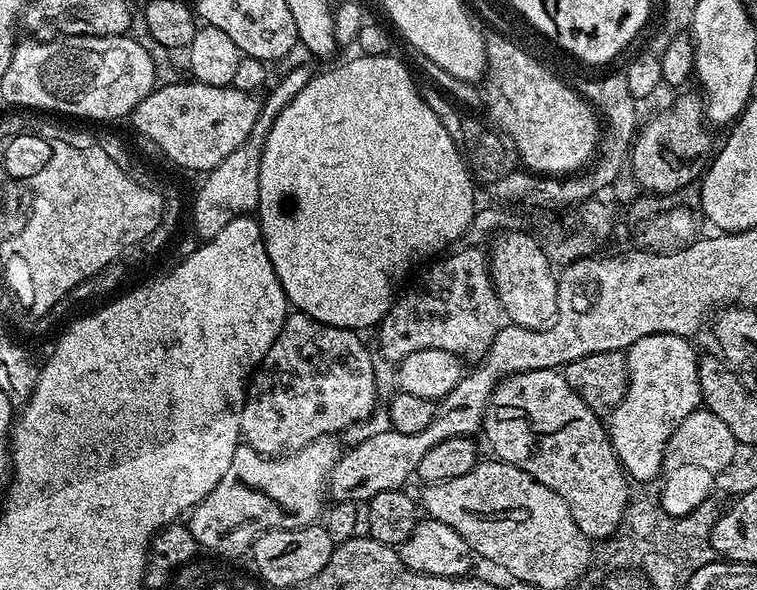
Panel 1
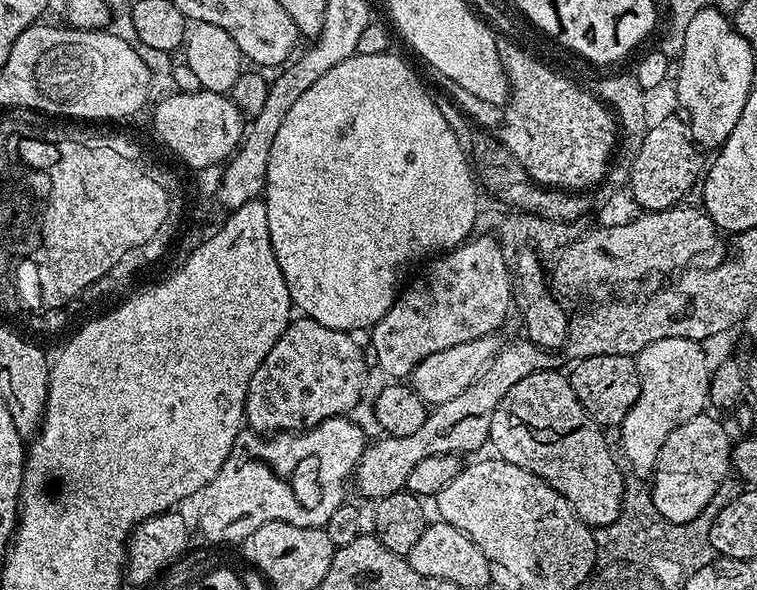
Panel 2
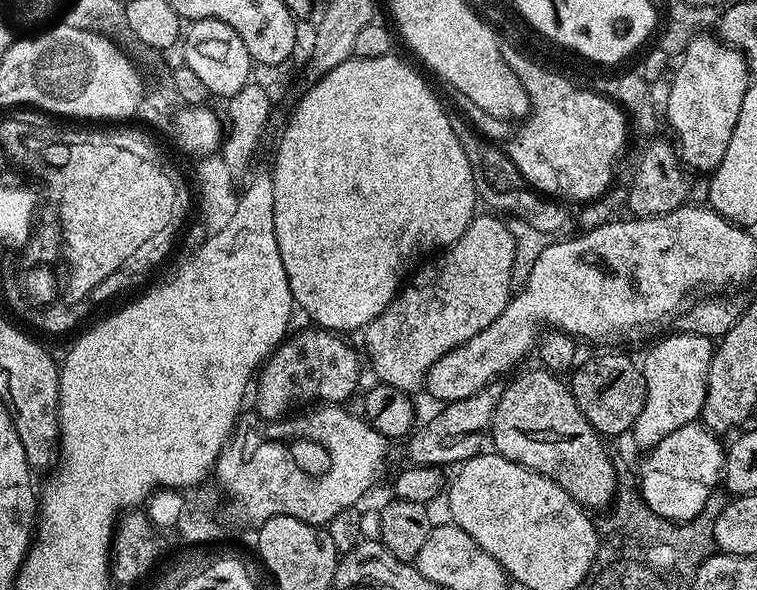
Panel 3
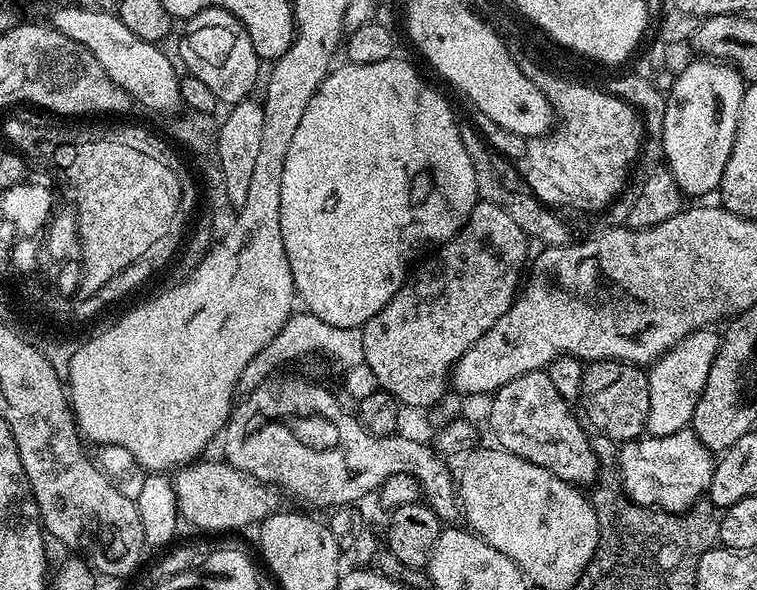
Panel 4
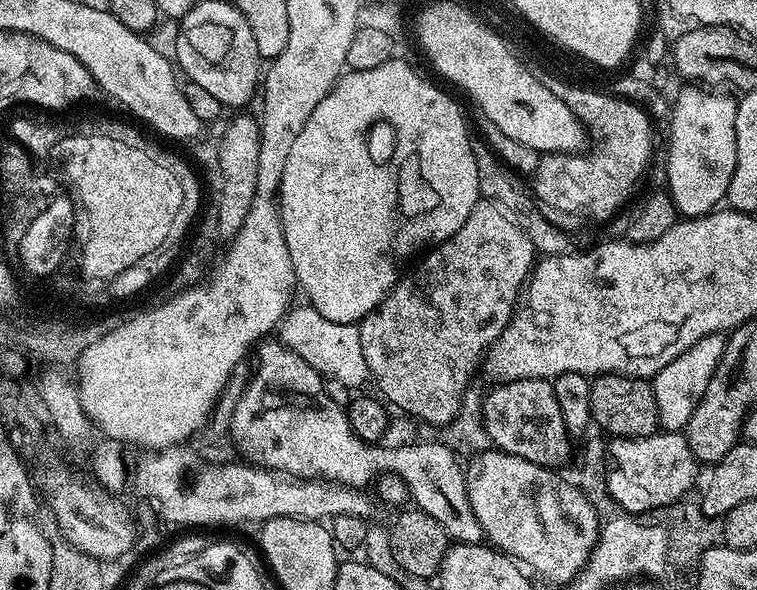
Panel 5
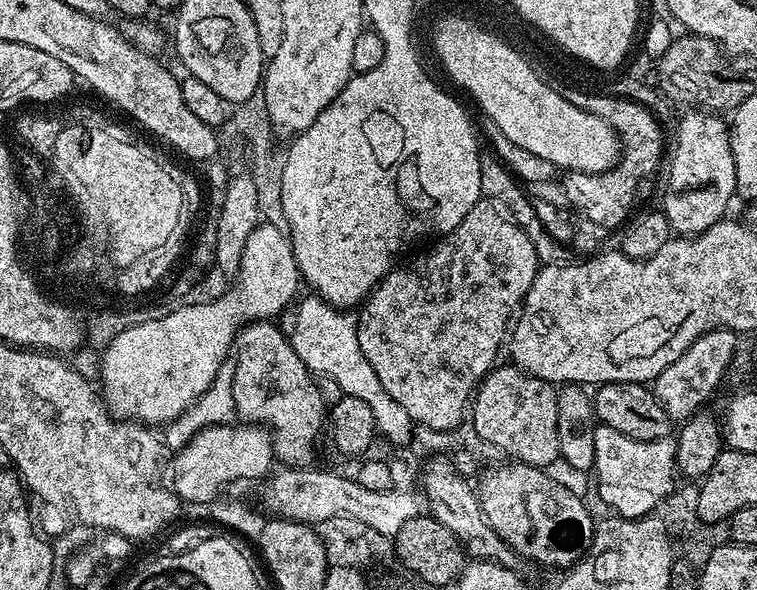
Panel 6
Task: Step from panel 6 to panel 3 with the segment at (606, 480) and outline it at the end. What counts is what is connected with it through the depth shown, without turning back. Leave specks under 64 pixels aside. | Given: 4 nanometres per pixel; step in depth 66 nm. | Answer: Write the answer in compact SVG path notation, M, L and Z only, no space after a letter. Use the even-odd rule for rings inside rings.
M697 422L674 430L658 446L647 449L645 456L648 457L638 467L640 494L646 506L672 521L689 521L698 515L722 480L726 448L716 440L719 440L717 433Z

